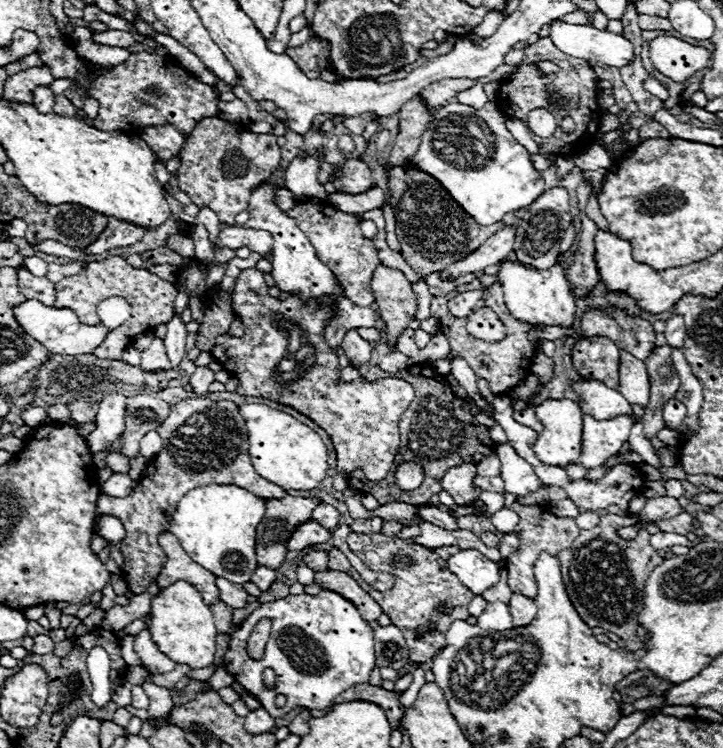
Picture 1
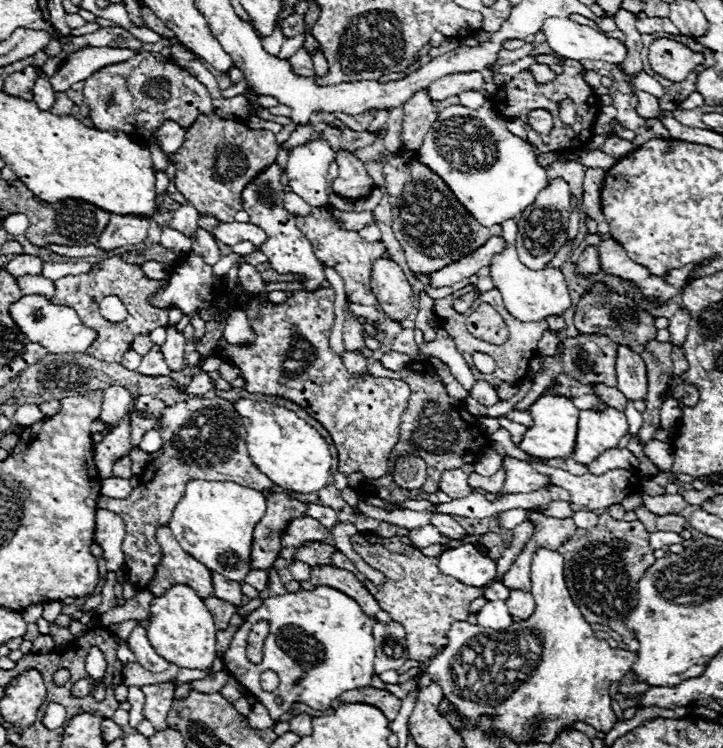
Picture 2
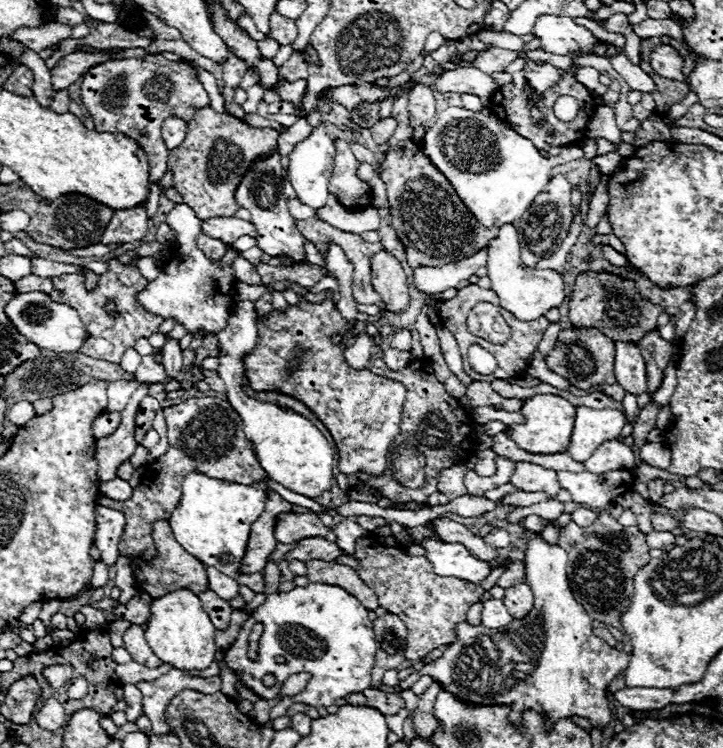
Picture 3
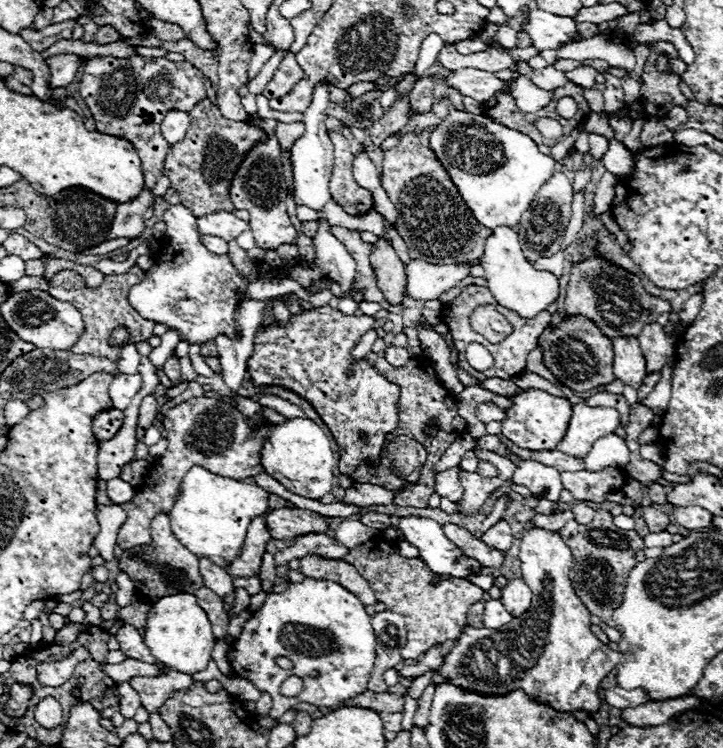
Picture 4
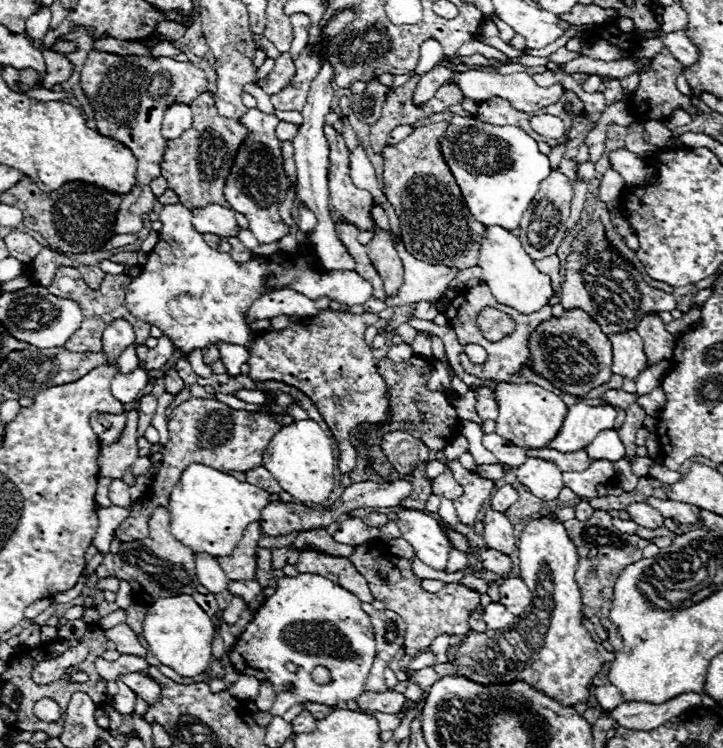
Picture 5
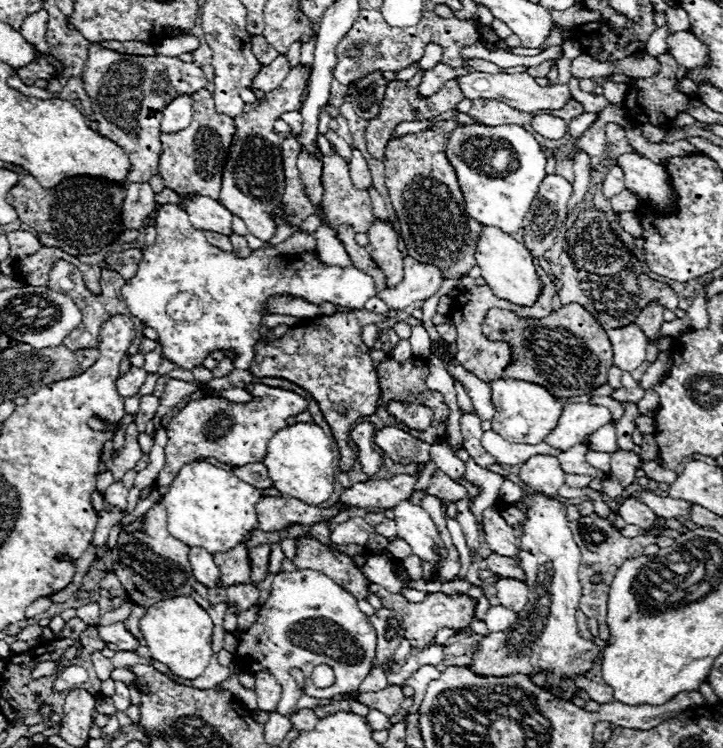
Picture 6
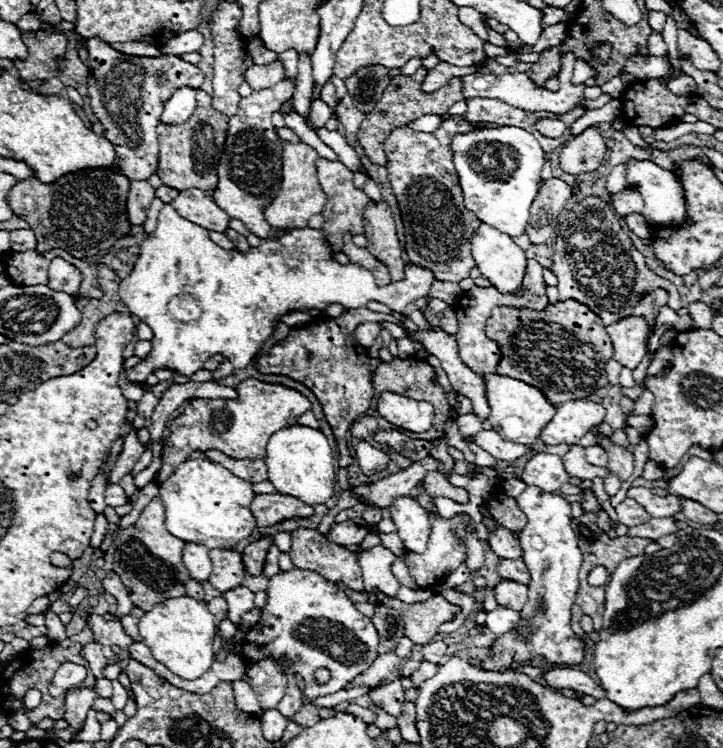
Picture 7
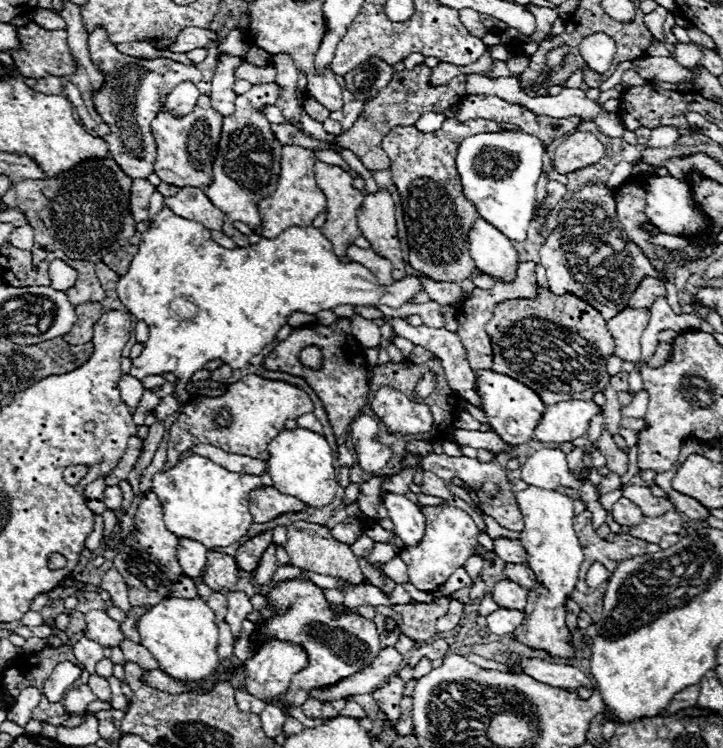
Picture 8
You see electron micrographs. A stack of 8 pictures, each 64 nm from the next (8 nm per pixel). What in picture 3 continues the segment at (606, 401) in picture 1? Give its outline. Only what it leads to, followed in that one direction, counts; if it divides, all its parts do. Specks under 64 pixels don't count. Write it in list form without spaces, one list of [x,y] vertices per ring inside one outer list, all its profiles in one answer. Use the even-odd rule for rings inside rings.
[[[602,384],[600,388],[598,388],[602,394],[606,394],[606,396],[610,396],[612,400],[616,400],[616,402],[622,402],[624,400],[624,394],[626,392],[622,392],[622,386],[620,384]]]

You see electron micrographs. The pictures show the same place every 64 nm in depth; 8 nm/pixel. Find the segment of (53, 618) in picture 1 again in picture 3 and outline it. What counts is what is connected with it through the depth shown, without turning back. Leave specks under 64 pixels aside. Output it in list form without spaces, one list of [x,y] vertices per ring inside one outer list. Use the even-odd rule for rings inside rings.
[[[48,600],[43,602],[42,610],[39,614],[39,619],[45,624],[49,634],[52,632],[51,618],[59,611],[61,600]]]

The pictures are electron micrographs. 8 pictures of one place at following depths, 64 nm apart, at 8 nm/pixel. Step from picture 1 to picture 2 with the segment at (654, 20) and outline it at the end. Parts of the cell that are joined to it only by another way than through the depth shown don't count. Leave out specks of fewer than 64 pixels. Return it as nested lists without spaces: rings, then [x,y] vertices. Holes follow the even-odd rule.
[[[642,18],[636,24],[640,34],[652,34],[652,32],[668,32],[668,34],[678,34],[676,26],[668,18]]]

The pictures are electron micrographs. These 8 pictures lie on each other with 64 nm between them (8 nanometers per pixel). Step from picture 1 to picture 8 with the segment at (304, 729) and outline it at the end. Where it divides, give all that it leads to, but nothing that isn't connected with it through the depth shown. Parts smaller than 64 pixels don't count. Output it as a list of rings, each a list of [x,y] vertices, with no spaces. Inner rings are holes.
[[[310,698],[310,700],[306,700],[306,702],[302,704],[302,712],[304,712],[308,718],[318,720],[318,718],[322,718],[322,702]]]

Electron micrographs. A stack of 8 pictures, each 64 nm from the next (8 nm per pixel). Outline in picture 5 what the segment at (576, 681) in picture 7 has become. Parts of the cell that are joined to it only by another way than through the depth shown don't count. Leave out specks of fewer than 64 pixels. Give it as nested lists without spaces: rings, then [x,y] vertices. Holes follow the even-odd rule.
[[[612,684],[610,686],[598,686],[598,688],[594,688],[594,698],[598,700],[598,704],[602,708],[608,708],[608,710],[612,710],[618,704],[626,702],[624,696],[622,696],[622,692],[618,692],[618,688],[614,688]]]

